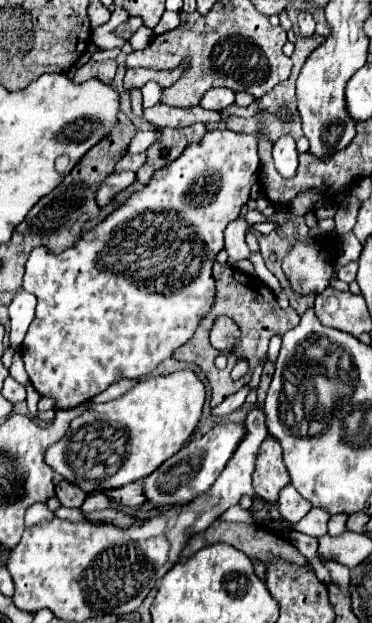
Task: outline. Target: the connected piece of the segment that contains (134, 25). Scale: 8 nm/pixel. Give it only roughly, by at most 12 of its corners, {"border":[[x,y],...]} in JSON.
{"border":[[130,17],[126,23],[118,25],[116,35],[130,39],[142,23],[138,17]]}

